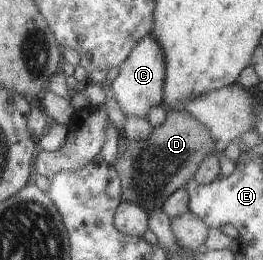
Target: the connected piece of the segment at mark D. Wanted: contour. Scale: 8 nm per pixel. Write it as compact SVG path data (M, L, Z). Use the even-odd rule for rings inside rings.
M167 109L165 123L155 127L150 137L126 140L122 144L115 166L121 179L123 199L140 204L148 213L160 209L176 190L194 179L201 163L212 155L218 155L218 151L209 127L186 109Z

